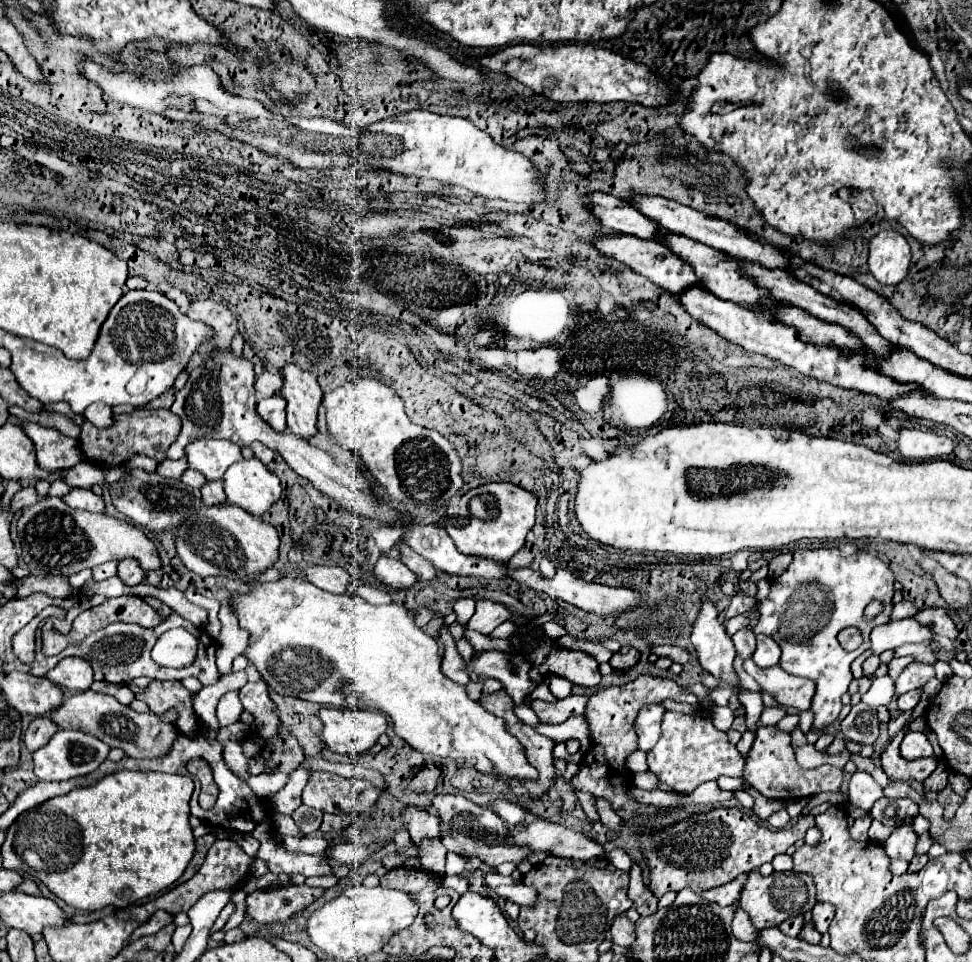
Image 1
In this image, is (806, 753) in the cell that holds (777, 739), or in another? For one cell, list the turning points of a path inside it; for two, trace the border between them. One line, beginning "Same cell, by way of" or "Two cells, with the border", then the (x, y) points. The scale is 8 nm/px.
Two cells, with the border (791, 733), (791, 742), (793, 750), (795, 751), (795, 758), (797, 764), (799, 764), (801, 768), (813, 769), (828, 764), (843, 769)

